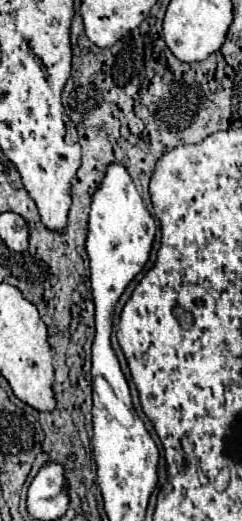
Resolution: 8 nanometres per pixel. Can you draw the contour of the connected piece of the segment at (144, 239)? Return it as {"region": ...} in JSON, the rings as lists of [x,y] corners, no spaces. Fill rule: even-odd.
{"region":[[[110,164],[108,172],[92,198],[92,210],[88,220],[88,238],[86,250],[90,256],[90,282],[96,304],[96,336],[92,344],[92,378],[102,376],[126,406],[132,406],[130,388],[126,376],[120,368],[120,362],[114,354],[110,334],[112,334],[112,312],[122,296],[124,288],[132,282],[136,274],[142,272],[148,262],[152,244],[156,236],[156,222],[146,210],[130,174],[122,164]]]}

